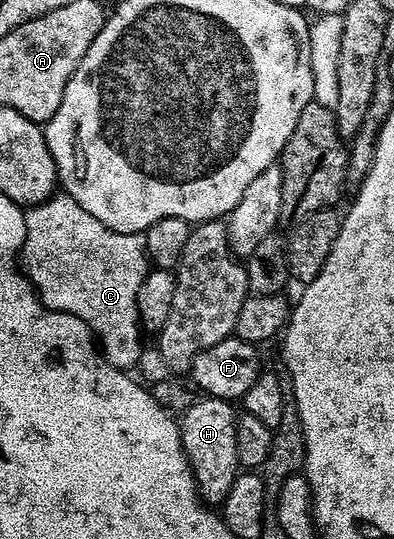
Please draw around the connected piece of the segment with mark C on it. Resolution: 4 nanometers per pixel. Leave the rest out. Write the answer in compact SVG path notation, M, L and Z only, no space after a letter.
M57 193L46 203L37 203L25 211L25 240L21 246L19 263L23 271L25 266L24 274L27 279L29 274L28 282L45 307L53 311L65 311L87 324L101 348L104 362L110 368L133 369L138 366L143 348L143 327L138 318L136 294L151 267L145 253L144 234L128 235L112 231L103 225L103 221L91 217L91 213L87 213L87 209L83 209L83 205L79 205L72 197Z

